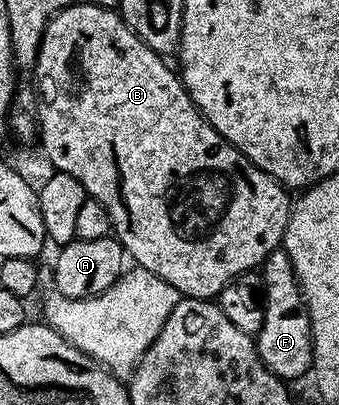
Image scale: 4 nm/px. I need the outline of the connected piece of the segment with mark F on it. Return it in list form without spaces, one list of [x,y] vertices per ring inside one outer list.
[[[283,250],[270,254],[259,269],[261,285],[265,288],[265,317],[263,326],[255,334],[259,358],[279,377],[292,382],[308,373],[313,367],[313,335],[311,318],[301,298],[297,275],[291,266],[291,258]]]

